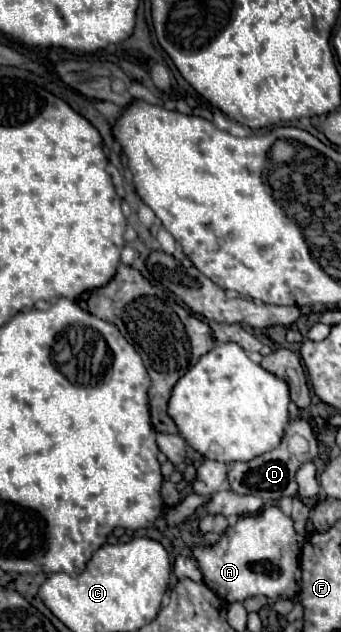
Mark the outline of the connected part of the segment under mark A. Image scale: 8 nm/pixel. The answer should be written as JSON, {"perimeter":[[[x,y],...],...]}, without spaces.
{"perimeter":[[[277,505],[265,507],[257,515],[243,515],[237,519],[235,525],[231,525],[223,535],[221,535],[221,545],[219,541],[211,549],[193,549],[193,555],[199,563],[199,569],[203,571],[205,585],[211,587],[223,601],[243,601],[251,595],[265,595],[269,599],[277,597],[299,597],[299,583],[301,583],[301,569],[299,569],[299,553],[303,547],[303,537],[295,531],[293,519],[285,515]]]}

